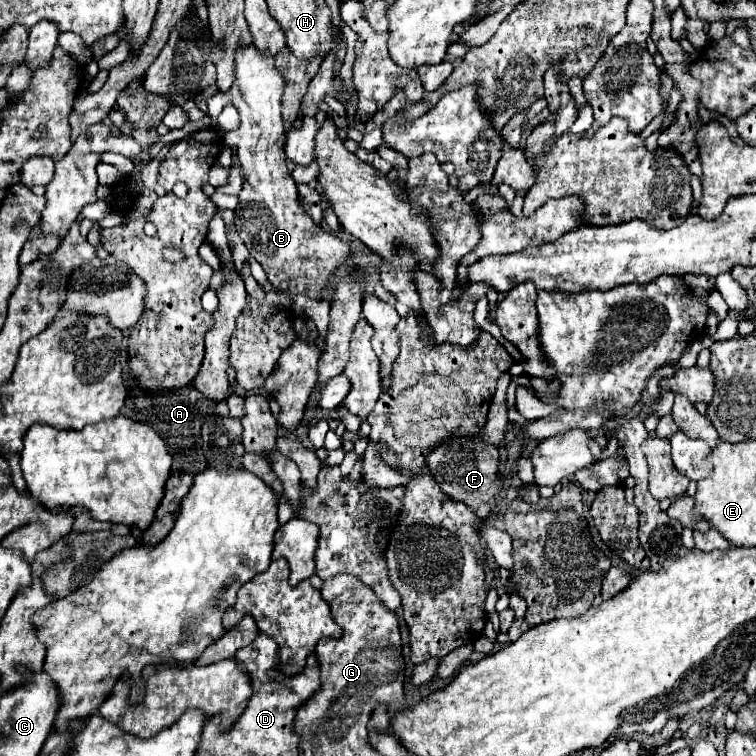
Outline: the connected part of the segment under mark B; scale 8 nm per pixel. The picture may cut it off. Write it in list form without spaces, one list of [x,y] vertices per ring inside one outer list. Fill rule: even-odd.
[[[240,41],[236,49],[236,79],[230,91],[206,99],[211,125],[223,108],[232,103],[240,113],[240,129],[226,133],[228,147],[238,149],[238,159],[244,171],[244,187],[234,210],[235,226],[240,239],[266,271],[270,283],[286,293],[304,293],[322,299],[326,279],[340,267],[350,253],[348,241],[326,233],[302,209],[300,195],[292,175],[286,169],[286,129],[282,125],[282,89],[286,87],[282,73],[274,65],[274,55],[260,51],[256,45]]]

